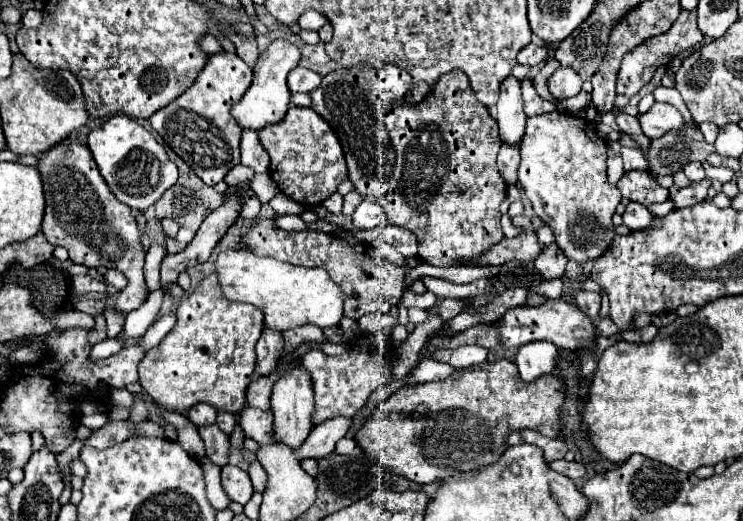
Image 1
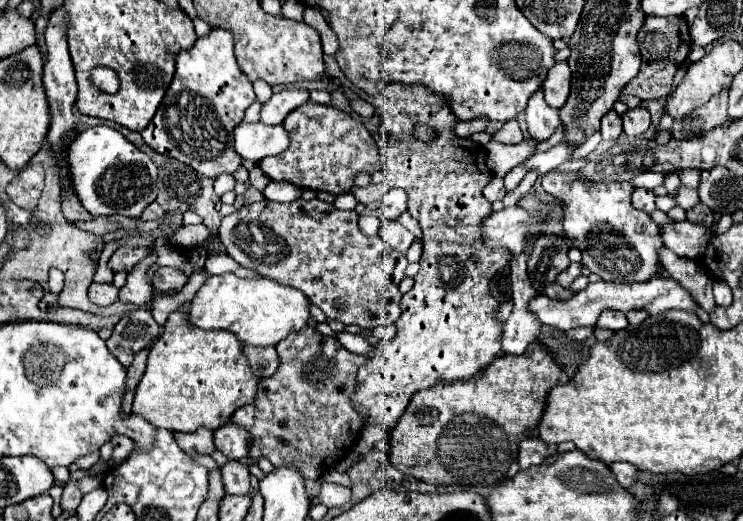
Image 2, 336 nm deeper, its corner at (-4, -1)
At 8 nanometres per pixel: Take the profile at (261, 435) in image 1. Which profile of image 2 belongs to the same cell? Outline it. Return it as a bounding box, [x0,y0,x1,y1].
[213,422,251,460]

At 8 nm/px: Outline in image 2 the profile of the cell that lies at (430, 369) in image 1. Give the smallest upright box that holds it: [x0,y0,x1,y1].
[231,326,365,480]

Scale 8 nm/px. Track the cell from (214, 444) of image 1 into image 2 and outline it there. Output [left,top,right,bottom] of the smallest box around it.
[221,460,249,494]

